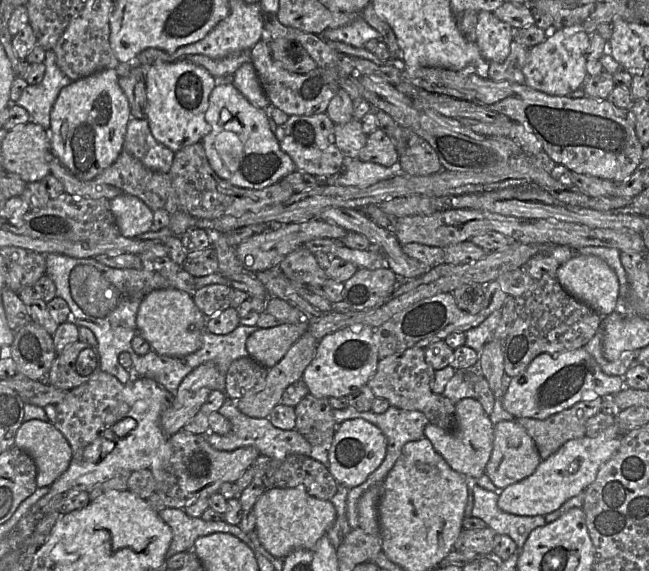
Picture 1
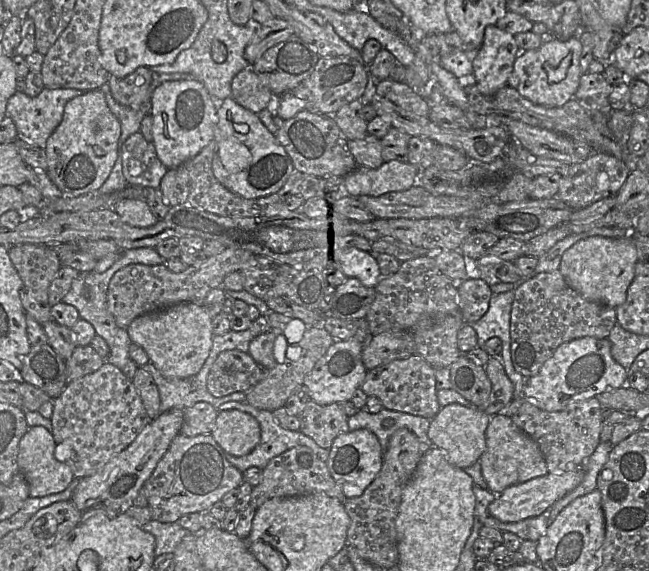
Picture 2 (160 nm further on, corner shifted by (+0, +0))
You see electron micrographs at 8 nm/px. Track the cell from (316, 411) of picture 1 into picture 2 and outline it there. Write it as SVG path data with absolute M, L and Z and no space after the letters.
M309 400L298 416L299 431L321 448L329 450L339 434L350 431L348 418L338 403L319 405Z

